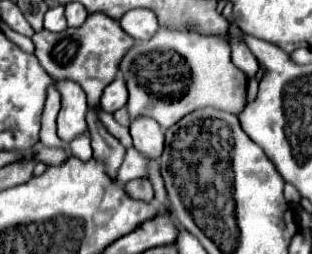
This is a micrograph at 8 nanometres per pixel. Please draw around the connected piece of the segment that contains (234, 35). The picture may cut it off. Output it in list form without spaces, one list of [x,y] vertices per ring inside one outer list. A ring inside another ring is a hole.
[[[233,24],[231,26],[231,30],[229,30],[229,34],[231,34],[231,52],[233,52],[233,64],[239,68],[239,70],[243,70],[245,72],[245,76],[247,78],[253,78],[255,74],[257,74],[257,70],[259,70],[259,64],[257,64],[257,60],[253,58],[253,54],[251,54],[251,50],[239,40],[239,36],[241,36],[241,30],[237,30],[237,26]]]

